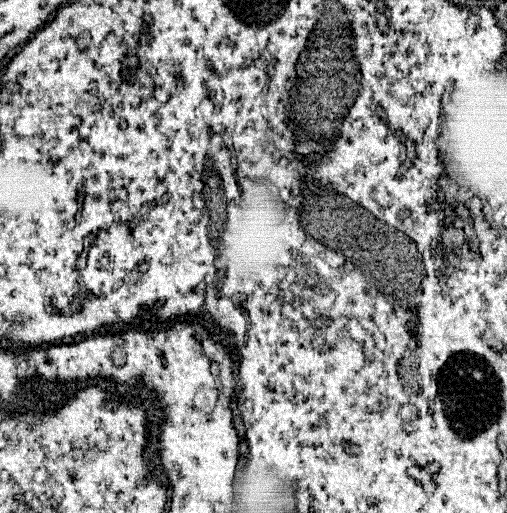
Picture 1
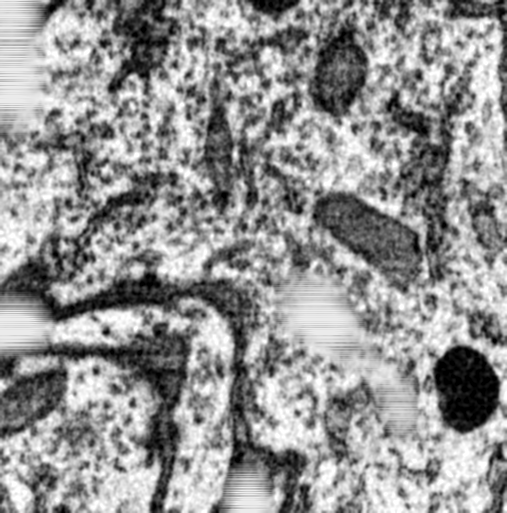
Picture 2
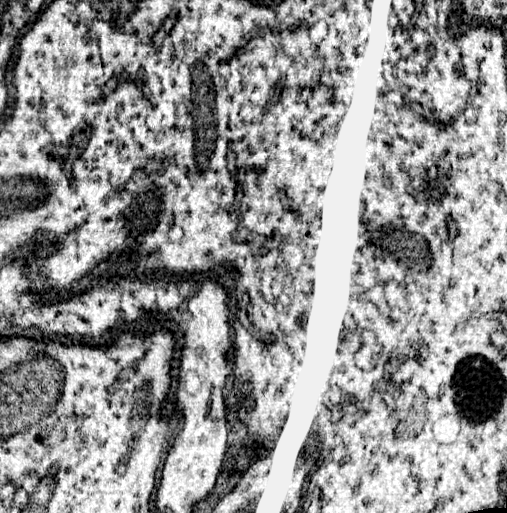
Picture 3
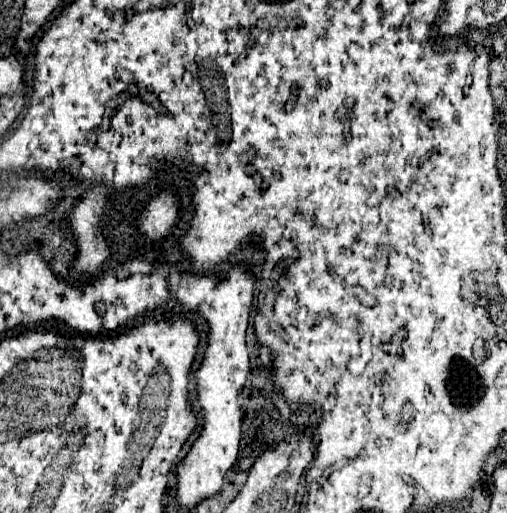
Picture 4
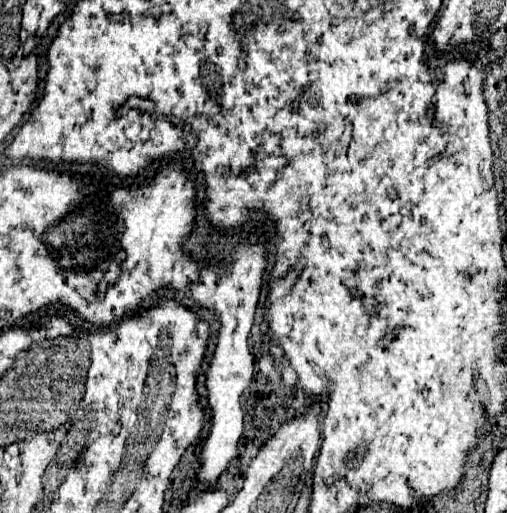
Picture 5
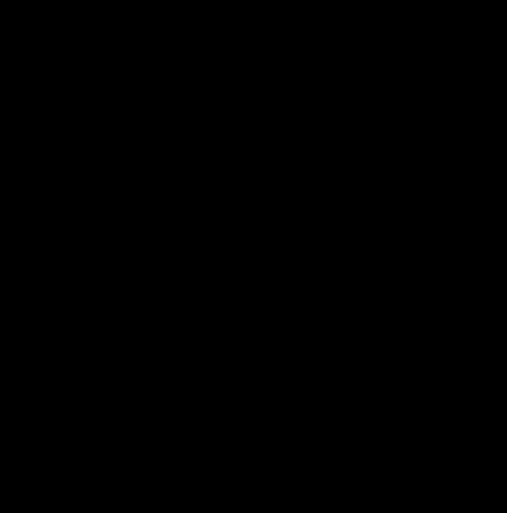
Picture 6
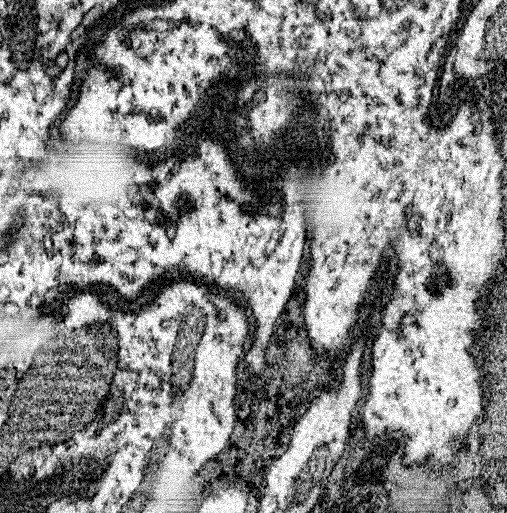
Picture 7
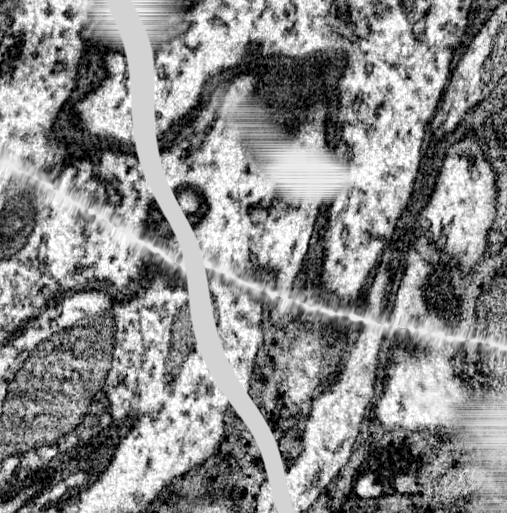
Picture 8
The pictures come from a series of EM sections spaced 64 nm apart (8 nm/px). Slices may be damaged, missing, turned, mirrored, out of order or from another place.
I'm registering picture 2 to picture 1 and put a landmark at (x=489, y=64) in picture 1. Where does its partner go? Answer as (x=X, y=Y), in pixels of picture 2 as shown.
(x=501, y=62)

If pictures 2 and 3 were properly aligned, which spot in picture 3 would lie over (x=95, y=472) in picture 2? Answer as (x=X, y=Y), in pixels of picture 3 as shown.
(x=90, y=471)

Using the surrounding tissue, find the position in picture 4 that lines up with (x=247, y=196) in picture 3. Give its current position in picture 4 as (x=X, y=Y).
(x=265, y=200)

